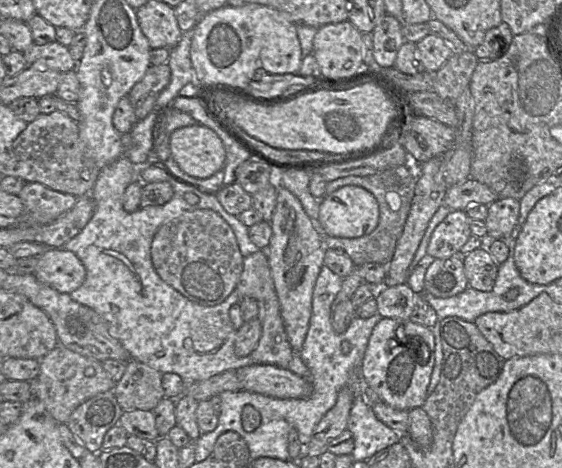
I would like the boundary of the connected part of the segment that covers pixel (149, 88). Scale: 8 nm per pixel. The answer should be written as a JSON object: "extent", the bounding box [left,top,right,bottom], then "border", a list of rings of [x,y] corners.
{"extent":[128,63,171,121],"border":[[[168,63],[150,65],[143,78],[134,85],[128,94],[137,121],[143,120],[155,109],[158,96],[170,80],[171,70]]]}

